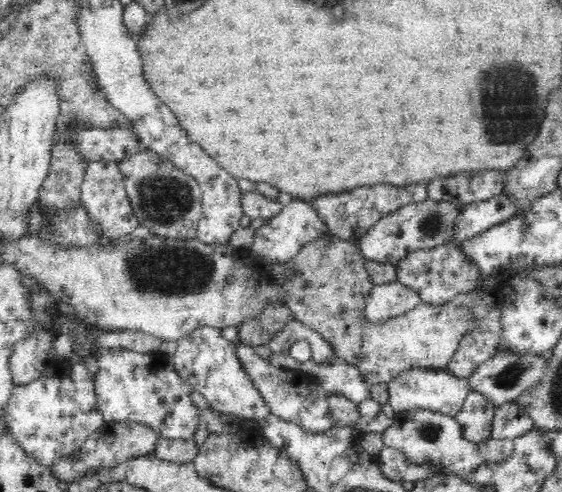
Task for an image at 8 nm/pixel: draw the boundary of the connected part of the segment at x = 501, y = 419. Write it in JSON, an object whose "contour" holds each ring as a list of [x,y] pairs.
{"contour":[[[508,401],[496,408],[493,438],[516,439],[536,429],[531,406],[522,401]]]}

